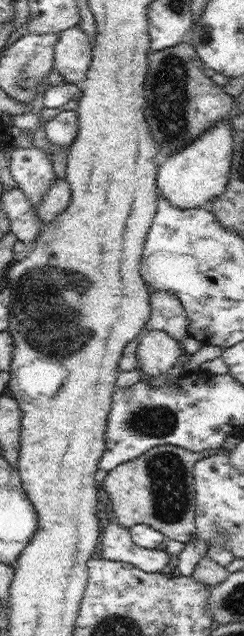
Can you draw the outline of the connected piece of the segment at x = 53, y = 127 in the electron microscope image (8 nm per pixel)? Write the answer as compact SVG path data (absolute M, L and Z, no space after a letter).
M64 110L44 125L45 136L52 150L70 148L78 133L78 114L76 110Z

